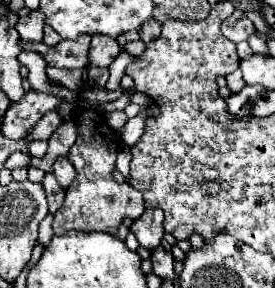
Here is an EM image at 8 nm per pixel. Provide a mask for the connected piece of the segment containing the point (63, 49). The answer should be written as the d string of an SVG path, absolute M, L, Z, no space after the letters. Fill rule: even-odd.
M78 36L76 40L60 40L56 46L46 46L44 42L18 42L22 50L32 50L48 60L48 66L58 66L66 70L88 68L88 48L90 36Z

